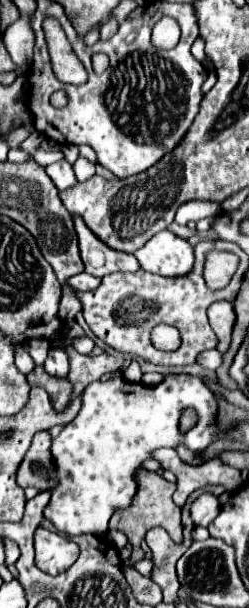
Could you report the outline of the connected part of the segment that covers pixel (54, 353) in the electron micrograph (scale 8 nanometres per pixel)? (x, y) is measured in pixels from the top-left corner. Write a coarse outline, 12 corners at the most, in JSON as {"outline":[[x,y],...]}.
{"outline":[[51,348],[43,364],[51,376],[67,378],[69,360],[61,348]]}

